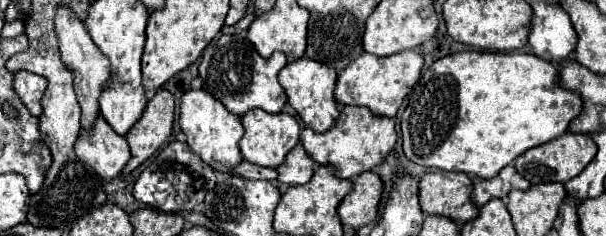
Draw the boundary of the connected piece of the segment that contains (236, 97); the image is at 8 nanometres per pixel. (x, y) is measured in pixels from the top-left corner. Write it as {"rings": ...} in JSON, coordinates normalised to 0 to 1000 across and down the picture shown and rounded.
{"rings":[[[361,136],[332,229],[328,322],[335,339],[335,373],[348,390],[358,424],[365,424],[368,449],[391,492],[401,492],[408,466],[417,458],[457,483],[474,441],[474,407],[457,339],[457,314],[470,271],[474,237],[467,220],[450,220],[447,246],[431,246],[417,186],[378,178],[375,153]]]}

